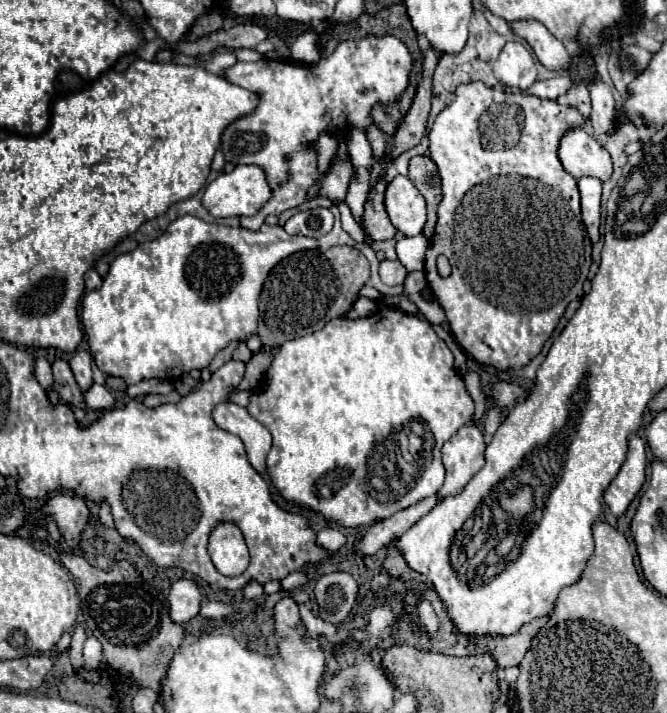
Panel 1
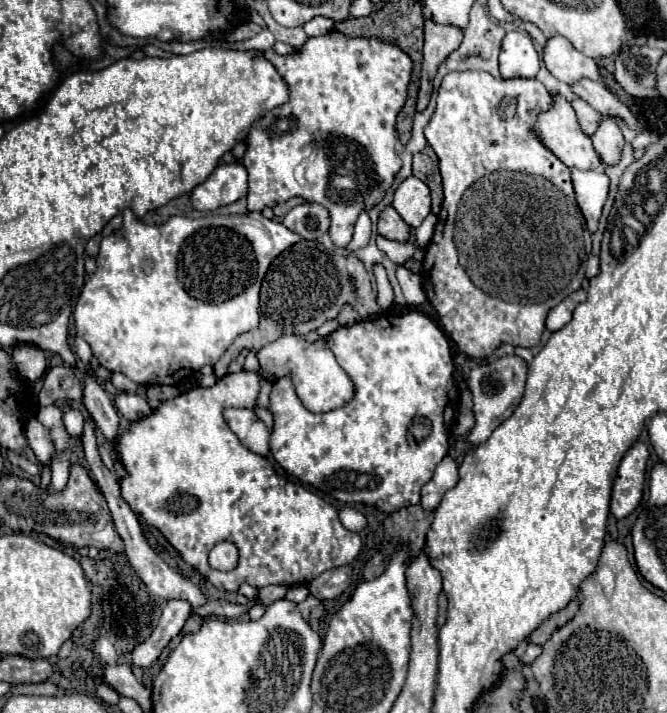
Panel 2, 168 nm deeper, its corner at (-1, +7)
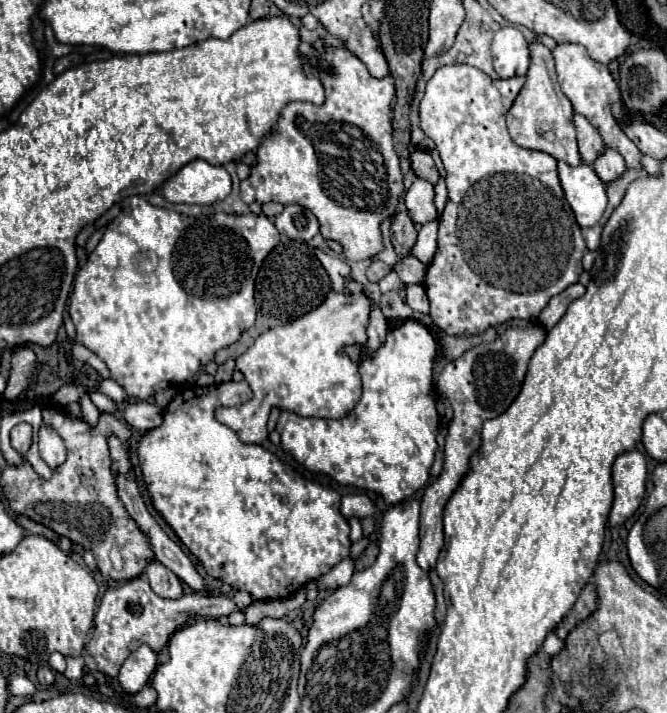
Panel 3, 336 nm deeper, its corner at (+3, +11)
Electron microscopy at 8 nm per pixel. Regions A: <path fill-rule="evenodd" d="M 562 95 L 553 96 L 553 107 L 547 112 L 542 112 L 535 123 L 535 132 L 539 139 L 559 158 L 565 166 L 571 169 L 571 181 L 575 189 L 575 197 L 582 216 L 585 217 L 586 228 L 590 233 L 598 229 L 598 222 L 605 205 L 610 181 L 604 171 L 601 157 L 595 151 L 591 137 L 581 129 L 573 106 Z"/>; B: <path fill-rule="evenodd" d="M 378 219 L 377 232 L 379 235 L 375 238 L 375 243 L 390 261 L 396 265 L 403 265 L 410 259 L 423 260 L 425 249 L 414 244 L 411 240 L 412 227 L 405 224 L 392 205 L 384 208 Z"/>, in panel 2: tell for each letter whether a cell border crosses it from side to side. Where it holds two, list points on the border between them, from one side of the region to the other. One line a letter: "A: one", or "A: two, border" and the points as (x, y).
A: two, border (571, 169), (573, 167), (581, 170), (603, 169)
B: two, border (379, 235), (401, 242), (410, 240)

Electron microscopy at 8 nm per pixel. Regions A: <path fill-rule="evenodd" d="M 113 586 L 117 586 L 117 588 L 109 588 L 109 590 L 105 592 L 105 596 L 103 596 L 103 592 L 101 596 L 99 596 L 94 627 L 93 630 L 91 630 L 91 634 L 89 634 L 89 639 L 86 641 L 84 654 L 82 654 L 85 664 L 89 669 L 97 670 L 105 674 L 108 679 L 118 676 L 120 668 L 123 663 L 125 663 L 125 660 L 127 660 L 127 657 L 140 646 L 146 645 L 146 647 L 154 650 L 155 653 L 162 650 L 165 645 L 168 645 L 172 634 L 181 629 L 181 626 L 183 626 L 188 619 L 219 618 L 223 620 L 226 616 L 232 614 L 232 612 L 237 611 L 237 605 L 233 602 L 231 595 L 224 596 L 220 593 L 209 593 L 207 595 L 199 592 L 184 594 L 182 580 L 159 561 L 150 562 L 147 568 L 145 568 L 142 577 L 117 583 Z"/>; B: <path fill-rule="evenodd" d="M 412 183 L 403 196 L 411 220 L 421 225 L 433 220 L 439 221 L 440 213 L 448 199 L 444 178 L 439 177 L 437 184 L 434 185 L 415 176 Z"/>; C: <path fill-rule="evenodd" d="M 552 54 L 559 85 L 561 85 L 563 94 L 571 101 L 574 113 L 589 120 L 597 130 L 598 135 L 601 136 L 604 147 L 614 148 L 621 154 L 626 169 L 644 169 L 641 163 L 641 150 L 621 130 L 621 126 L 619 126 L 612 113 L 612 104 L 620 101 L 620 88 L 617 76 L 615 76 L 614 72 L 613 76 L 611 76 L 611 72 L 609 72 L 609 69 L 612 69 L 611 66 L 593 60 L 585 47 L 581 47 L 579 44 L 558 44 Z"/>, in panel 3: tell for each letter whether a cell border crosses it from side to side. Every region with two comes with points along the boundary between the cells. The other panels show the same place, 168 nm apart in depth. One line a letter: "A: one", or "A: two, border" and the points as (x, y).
A: two, border (144, 576), (150, 587), (162, 597), (176, 598), (184, 594)
B: two, border (434, 185), (434, 206), (439, 213)
C: one

